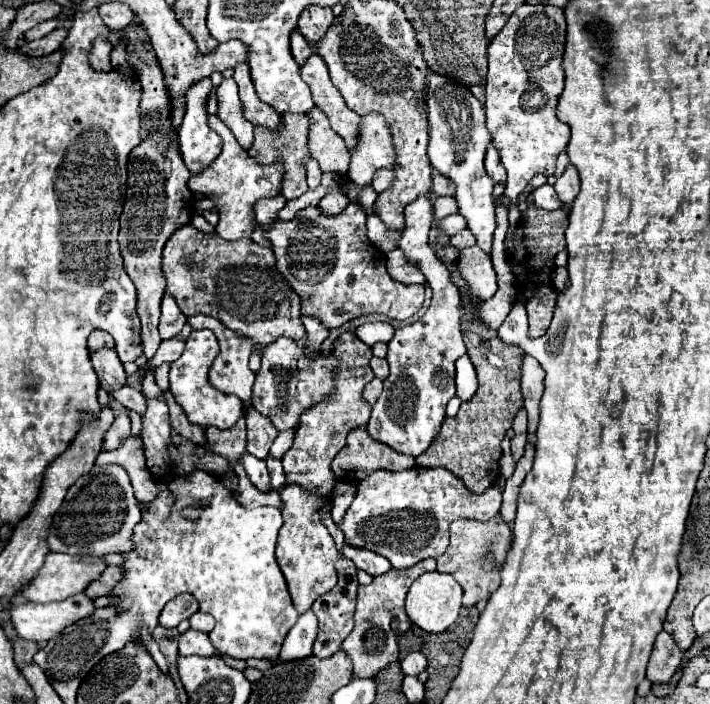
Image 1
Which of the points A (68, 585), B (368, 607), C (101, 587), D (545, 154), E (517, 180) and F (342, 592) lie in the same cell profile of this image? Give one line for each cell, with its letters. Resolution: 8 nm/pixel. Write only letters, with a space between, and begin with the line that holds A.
A
B
C
D E
F

